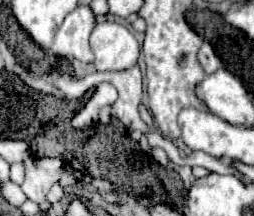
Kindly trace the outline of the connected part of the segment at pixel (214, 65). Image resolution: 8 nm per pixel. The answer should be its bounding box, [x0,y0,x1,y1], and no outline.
[199,42,223,74]

